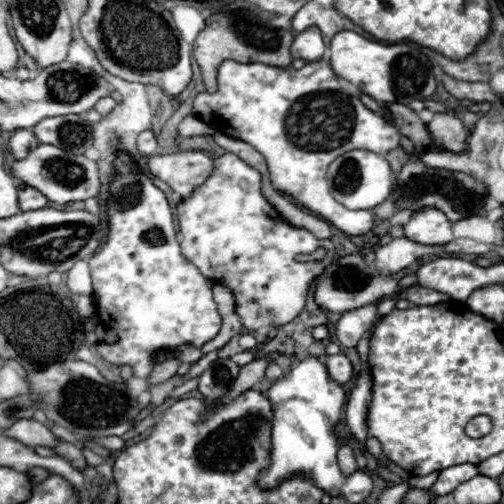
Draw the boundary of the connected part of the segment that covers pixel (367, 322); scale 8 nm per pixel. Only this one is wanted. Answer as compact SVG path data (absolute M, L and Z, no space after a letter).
M369 304L357 310L349 310L345 314L341 314L339 322L337 322L337 340L341 342L341 346L345 348L355 348L357 342L363 338L363 334L371 328L373 320L377 314L377 306Z

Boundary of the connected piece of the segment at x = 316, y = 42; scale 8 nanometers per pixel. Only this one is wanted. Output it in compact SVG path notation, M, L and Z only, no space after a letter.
M307 28L305 32L295 36L295 42L291 46L291 56L301 58L305 62L321 60L325 52L325 44L321 38L321 32L317 28Z

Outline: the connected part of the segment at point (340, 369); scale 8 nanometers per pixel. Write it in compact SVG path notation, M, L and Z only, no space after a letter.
M337 354L337 356L325 356L325 364L329 368L329 374L335 382L339 384L347 384L353 380L353 366L349 362L349 358L345 354Z

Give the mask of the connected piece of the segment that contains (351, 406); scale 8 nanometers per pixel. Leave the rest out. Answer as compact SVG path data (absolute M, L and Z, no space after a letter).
M361 370L355 390L351 390L349 400L347 400L347 426L353 434L353 438L357 442L365 442L367 440L367 410L371 404L371 376Z

